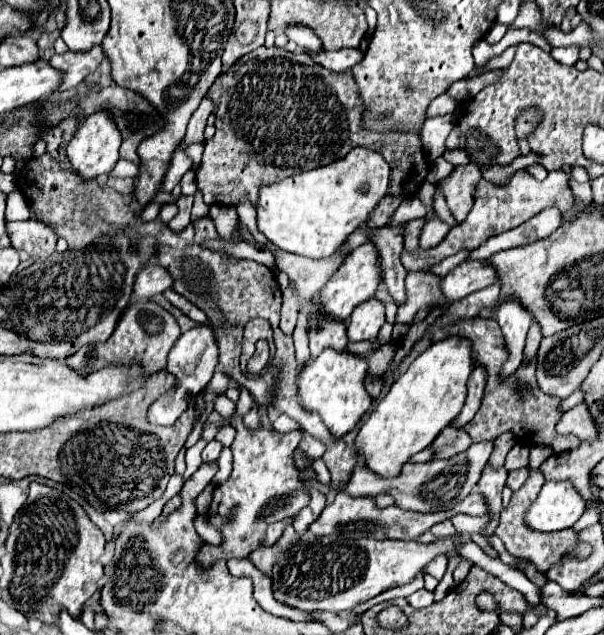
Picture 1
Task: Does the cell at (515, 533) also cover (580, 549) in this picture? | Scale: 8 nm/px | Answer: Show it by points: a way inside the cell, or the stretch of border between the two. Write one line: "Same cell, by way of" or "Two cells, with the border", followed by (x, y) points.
Same cell, by way of (548, 537)

